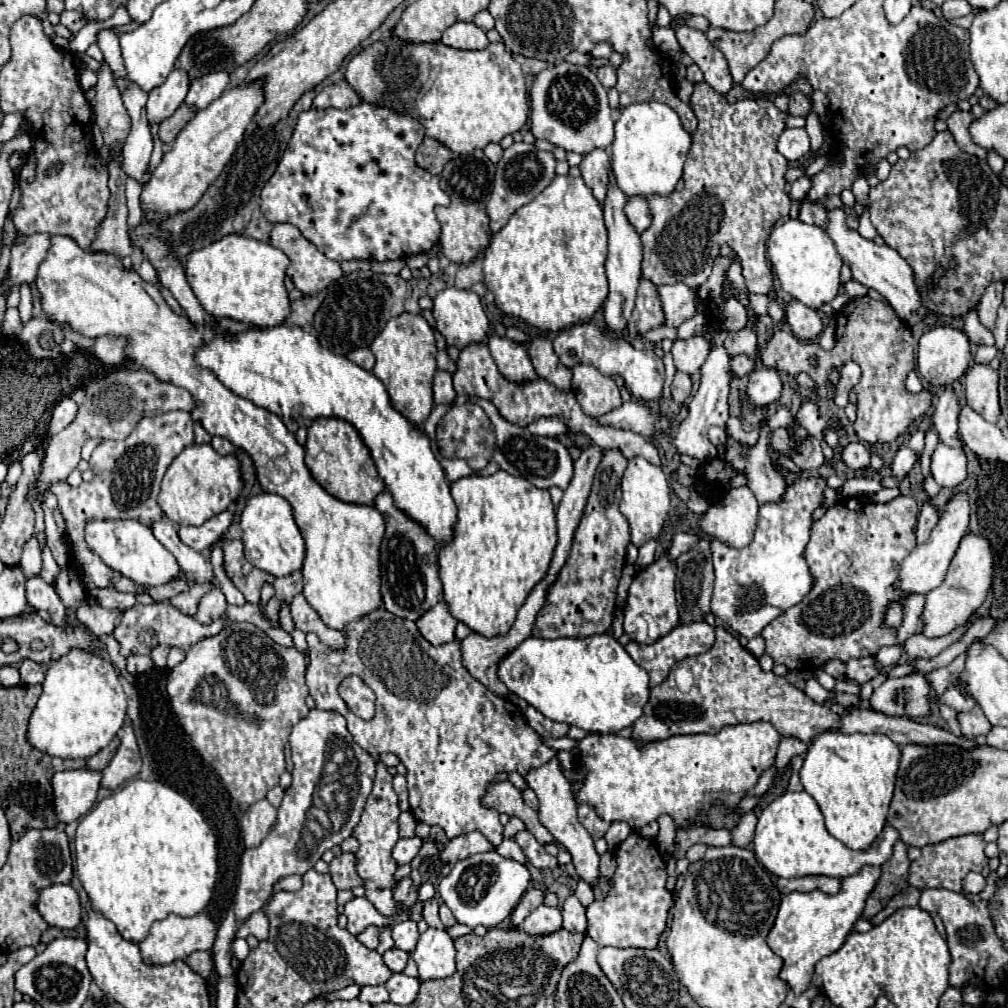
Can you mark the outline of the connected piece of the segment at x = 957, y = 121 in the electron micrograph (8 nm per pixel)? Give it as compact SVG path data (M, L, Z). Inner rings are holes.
M955 112L949 120L947 120L947 126L949 126L949 132L955 136L955 142L959 144L959 148L967 154L987 154L985 148L977 146L969 134L969 124L975 122L977 118L971 114L971 112Z

